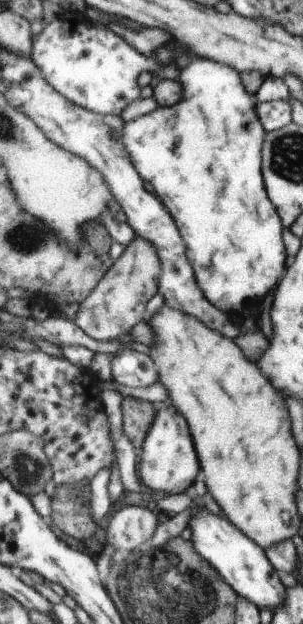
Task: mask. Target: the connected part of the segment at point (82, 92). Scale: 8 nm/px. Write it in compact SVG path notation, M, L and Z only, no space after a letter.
M63 18L55 19L35 37L31 57L44 73L45 79L61 95L65 95L76 105L101 115L119 116L127 109L127 105L141 97L139 75L143 71L175 81L179 80L182 72L176 63L164 67L162 72L157 55L139 53L107 26L93 27L85 21Z

